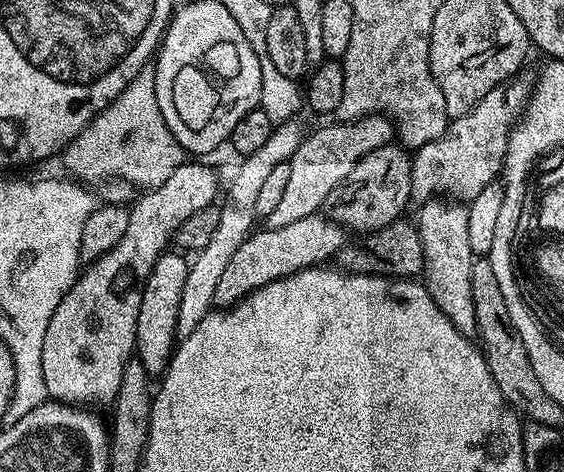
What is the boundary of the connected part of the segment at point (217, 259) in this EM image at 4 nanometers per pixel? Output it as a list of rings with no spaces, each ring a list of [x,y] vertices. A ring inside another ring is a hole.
[[[299,119],[286,120],[280,125],[275,125],[272,134],[256,152],[245,157],[240,163],[228,192],[223,195],[220,204],[220,221],[215,233],[195,256],[189,265],[188,276],[184,282],[183,293],[180,296],[180,307],[177,315],[177,334],[179,339],[186,339],[189,334],[200,324],[204,317],[215,305],[215,294],[218,279],[225,271],[230,259],[250,236],[258,217],[256,216],[256,203],[261,186],[269,177],[273,168],[284,163],[289,163],[292,154],[299,149],[306,137]],[[255,223],[255,224],[254,224]],[[254,224],[254,225],[253,225]]]

